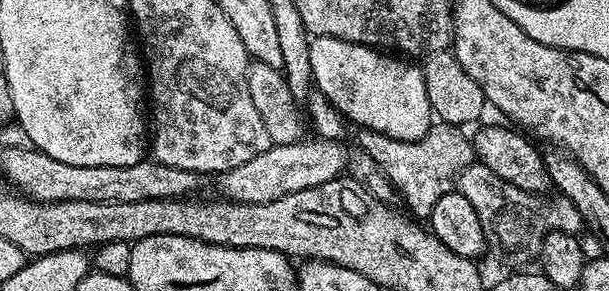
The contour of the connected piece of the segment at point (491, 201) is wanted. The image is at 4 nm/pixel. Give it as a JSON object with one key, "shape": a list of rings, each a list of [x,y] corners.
{"shape":[[[472,163],[457,176],[456,192],[463,195],[475,207],[475,215],[479,215],[479,224],[483,226],[483,235],[490,250],[498,249],[506,253],[515,266],[521,267],[524,261],[538,256],[541,251],[541,241],[551,231],[558,229],[564,233],[580,234],[583,222],[575,203],[566,197],[554,196],[554,201],[548,201],[548,196],[528,193],[495,175],[491,167],[480,163]]]}

